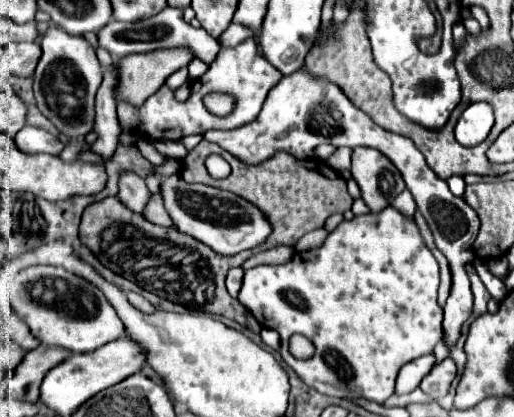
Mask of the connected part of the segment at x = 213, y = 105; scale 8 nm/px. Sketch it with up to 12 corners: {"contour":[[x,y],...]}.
{"contour":[[209,95],[205,105],[215,115],[227,115],[233,99],[227,95]]}

